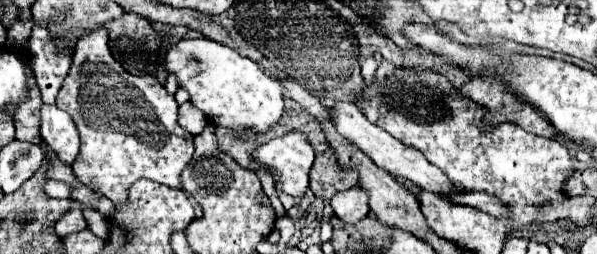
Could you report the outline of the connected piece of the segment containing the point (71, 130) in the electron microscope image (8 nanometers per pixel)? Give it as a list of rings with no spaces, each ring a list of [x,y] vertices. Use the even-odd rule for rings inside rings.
[[[41,104],[41,138],[55,150],[61,162],[71,166],[75,162],[79,134],[75,124],[67,112],[57,108],[55,104]]]

